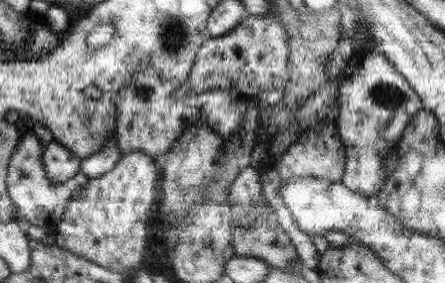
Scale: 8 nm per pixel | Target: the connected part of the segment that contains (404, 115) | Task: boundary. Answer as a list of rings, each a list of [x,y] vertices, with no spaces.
[[[381,54],[378,55],[356,55],[353,62],[358,66],[339,78],[338,84],[338,109],[336,113],[336,126],[338,135],[344,146],[345,162],[344,171],[340,183],[345,188],[364,197],[371,197],[385,186],[384,166],[382,160],[387,151],[395,147],[401,138],[401,133],[409,120],[421,110],[421,101],[407,84],[407,81],[387,62]]]

